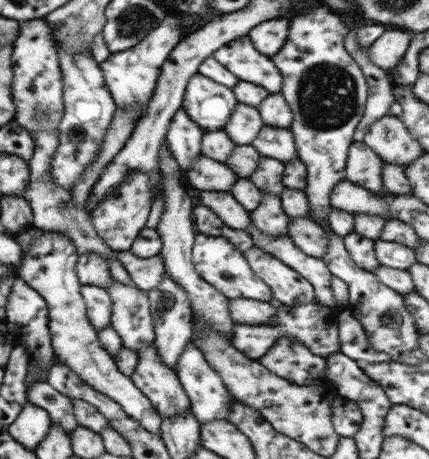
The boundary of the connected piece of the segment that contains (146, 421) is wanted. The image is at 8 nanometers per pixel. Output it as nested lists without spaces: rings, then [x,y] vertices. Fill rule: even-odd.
[[[42,230],[42,233],[32,242],[26,253],[27,258],[23,260],[21,272],[18,272],[18,279],[23,279],[31,288],[34,288],[48,304],[48,329],[54,356],[66,364],[71,372],[78,374],[83,382],[115,400],[123,411],[140,422],[151,434],[158,434],[161,437],[160,426],[163,416],[151,405],[150,399],[134,385],[133,380],[118,369],[115,358],[110,351],[102,346],[98,331],[95,330],[95,326],[90,322],[89,315],[86,313],[85,296],[81,293],[83,284],[78,278],[77,272],[79,255],[75,242],[65,233]]]

